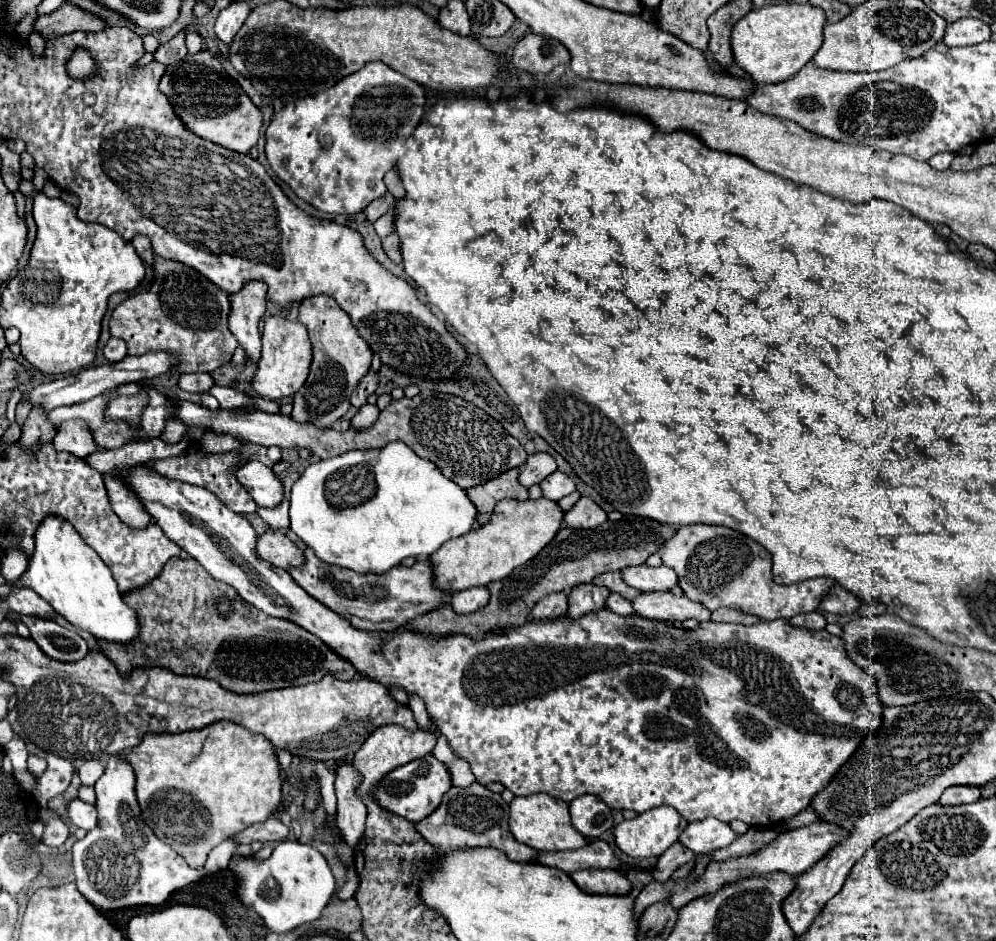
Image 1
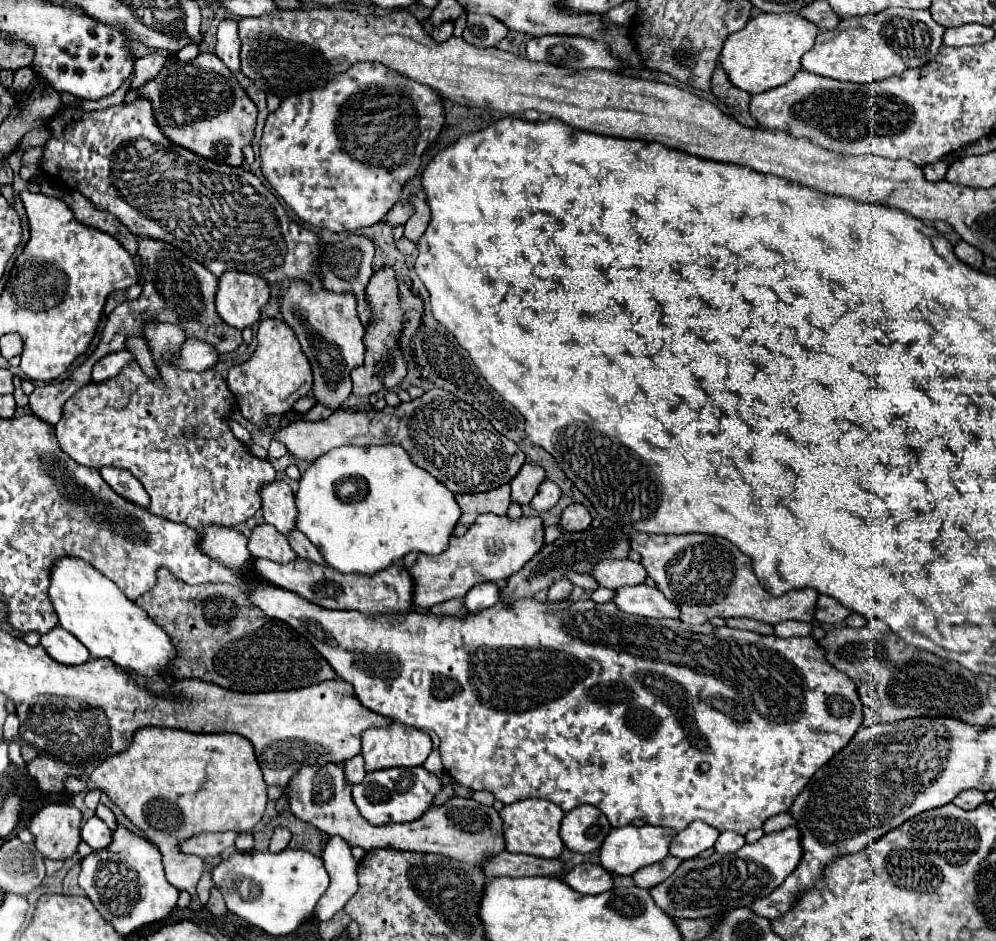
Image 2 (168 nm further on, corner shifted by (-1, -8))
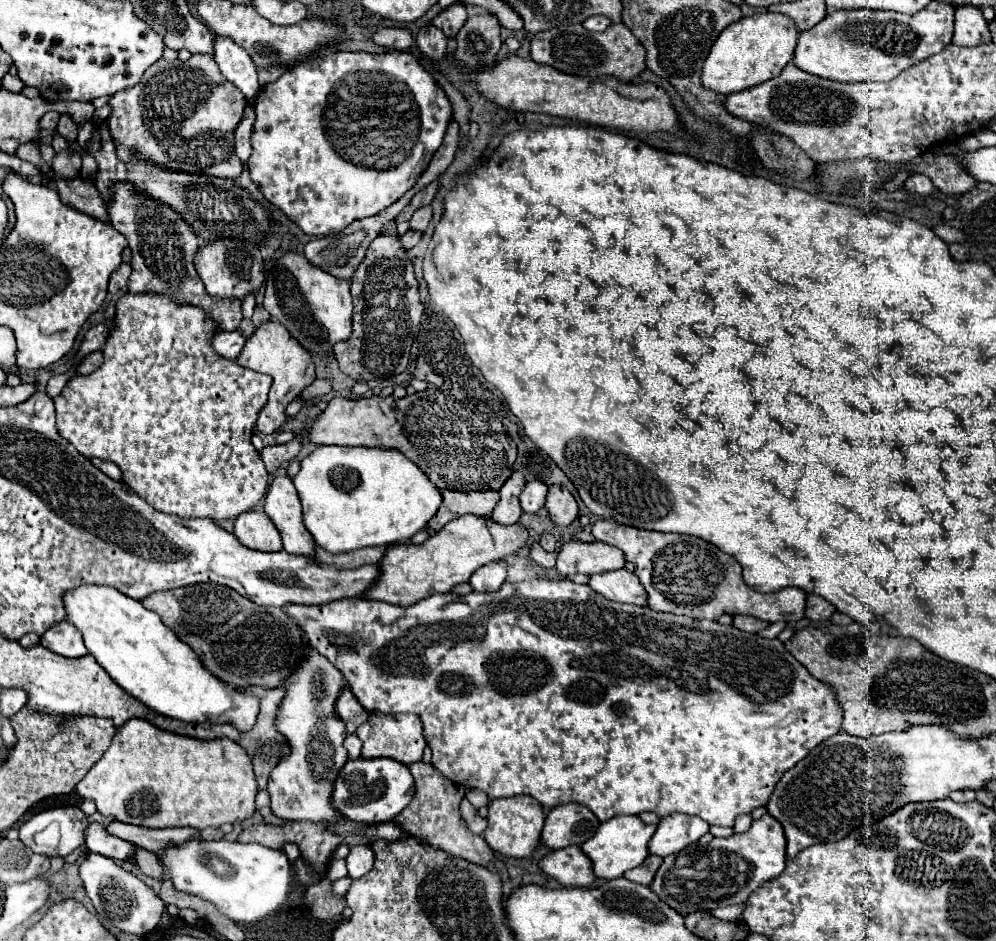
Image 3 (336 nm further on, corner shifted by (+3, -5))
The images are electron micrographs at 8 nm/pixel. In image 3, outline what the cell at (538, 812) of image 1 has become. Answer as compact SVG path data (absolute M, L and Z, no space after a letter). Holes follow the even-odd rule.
M514 796L514 798L500 798L488 804L488 828L484 830L484 840L502 856L514 858L528 858L540 846L542 828L544 828L546 812L538 800L528 796Z

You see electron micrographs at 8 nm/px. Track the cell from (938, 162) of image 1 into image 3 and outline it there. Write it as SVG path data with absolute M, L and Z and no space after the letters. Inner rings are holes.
M912 174L904 184L908 192L918 196L930 196L934 192L934 184L926 174Z

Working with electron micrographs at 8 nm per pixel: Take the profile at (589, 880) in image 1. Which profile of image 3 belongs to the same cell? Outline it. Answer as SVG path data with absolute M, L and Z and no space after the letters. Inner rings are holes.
M580 846L554 850L552 854L542 858L540 868L566 888L588 888L596 880L592 862L588 860L588 856L584 856Z

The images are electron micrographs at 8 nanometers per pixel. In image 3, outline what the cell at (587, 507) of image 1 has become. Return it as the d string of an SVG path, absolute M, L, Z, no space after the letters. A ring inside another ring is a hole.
M550 488L546 508L558 526L570 526L578 518L578 504L566 488Z

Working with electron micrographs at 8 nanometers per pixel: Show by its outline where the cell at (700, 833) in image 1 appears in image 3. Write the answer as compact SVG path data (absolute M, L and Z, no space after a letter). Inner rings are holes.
M676 812L676 816L668 816L668 818L660 820L656 834L652 836L652 840L648 844L648 850L650 850L650 854L664 858L664 856L684 850L688 844L698 842L706 832L708 832L708 824L704 820Z

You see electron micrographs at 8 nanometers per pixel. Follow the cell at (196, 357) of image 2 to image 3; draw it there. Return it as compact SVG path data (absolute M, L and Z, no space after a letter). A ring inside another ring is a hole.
M234 330L234 332L216 332L210 340L210 346L218 356L222 356L226 360L234 360L240 354L244 342L246 342L246 338L238 330Z

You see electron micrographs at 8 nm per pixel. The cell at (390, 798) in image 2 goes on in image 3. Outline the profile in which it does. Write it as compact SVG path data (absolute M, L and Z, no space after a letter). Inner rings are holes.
M372 758L372 760L348 760L344 768L340 770L332 800L336 804L336 810L354 820L354 822L388 822L394 820L412 798L408 798L408 792L414 788L414 776L410 774L410 768L402 762L396 762L392 758Z

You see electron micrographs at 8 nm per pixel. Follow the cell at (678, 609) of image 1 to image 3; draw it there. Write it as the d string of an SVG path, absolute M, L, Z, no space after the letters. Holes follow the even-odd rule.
M622 568L620 572L604 572L600 576L590 576L588 586L614 602L648 606L648 592L640 584L638 576L628 572L626 568Z

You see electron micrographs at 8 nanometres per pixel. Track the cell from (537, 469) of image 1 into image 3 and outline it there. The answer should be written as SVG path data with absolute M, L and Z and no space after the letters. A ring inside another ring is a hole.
M512 472L506 484L500 488L500 504L492 512L492 520L498 524L514 524L518 522L522 508L520 508L520 494L526 486L522 472Z

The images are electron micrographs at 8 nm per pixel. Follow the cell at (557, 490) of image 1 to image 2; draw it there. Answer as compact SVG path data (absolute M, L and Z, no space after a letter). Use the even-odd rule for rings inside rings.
M544 481L540 487L538 487L538 493L534 495L534 499L530 501L530 507L536 509L536 511L548 511L556 505L556 501L560 499L560 489L556 487L556 483L552 481Z

